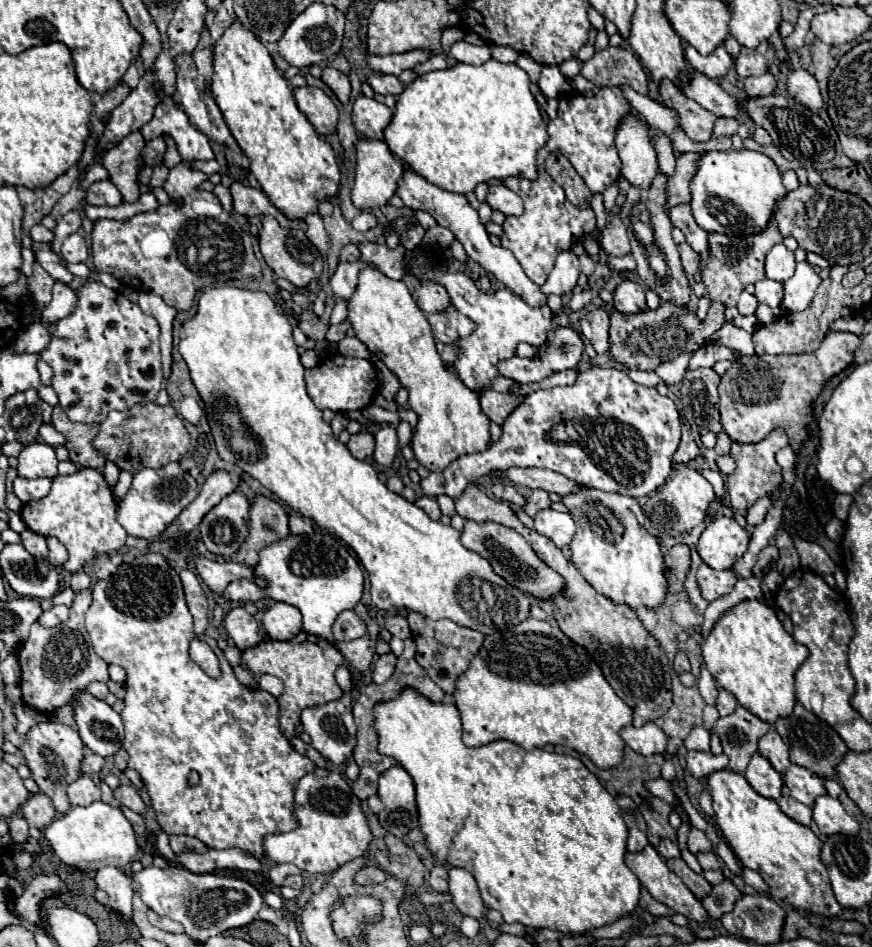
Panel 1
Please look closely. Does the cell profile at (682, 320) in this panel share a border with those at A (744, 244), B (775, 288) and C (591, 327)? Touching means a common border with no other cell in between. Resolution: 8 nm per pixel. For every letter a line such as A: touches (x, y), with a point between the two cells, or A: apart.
A: touches (719, 303)
B: apart
C: touches (608, 330)

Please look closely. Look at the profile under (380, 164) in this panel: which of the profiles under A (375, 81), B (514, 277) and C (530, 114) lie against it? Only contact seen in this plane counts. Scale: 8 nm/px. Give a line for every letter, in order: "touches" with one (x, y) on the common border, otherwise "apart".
A: apart
B: touches (398, 179)
C: touches (393, 153)

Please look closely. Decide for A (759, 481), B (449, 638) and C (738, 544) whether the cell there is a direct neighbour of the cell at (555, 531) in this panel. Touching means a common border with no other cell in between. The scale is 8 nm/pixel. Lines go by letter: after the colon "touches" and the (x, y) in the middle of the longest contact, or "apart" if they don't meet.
A: apart
B: apart
C: apart

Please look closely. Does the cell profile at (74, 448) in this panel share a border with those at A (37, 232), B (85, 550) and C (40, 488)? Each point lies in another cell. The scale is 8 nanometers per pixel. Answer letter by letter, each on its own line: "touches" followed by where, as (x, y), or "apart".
A: apart
B: touches (90, 467)
C: apart

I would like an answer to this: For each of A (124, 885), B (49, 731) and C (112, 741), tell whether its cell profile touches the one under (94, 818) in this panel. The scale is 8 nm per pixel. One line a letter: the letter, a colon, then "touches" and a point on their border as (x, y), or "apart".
A: touches (111, 865)
B: touches (64, 813)
C: apart

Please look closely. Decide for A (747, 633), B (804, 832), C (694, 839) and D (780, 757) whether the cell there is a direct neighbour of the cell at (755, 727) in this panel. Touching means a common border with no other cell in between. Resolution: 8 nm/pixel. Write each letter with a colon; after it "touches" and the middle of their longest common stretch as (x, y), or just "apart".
A: touches (755, 714)
B: touches (734, 771)
C: apart
D: touches (761, 737)

